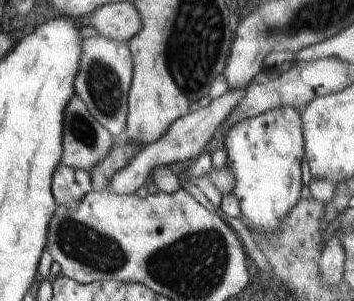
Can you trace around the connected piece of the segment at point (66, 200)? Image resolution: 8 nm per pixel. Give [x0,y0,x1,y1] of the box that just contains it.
[52,163,92,208]

